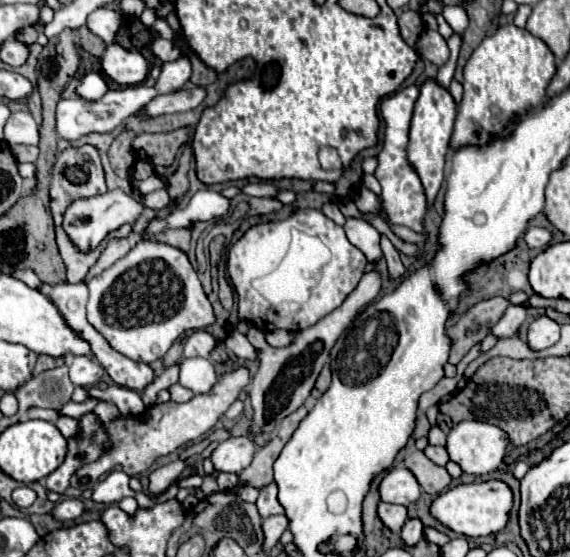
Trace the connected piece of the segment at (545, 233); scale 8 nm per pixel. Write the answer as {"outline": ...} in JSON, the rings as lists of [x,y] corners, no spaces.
{"outline":[[[531,226],[523,240],[529,244],[529,248],[541,248],[541,246],[549,246],[551,242],[551,232],[547,228],[541,228],[541,226]]]}

